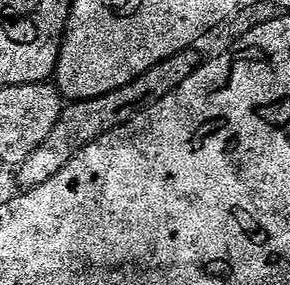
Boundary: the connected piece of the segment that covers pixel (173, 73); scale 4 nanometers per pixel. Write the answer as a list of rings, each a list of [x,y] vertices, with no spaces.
[[[189,48],[184,53],[173,55],[149,67],[149,71],[133,79],[133,83],[125,83],[125,87],[117,87],[117,91],[109,91],[109,95],[68,104],[60,112],[59,122],[53,127],[49,139],[45,139],[45,143],[41,143],[41,147],[37,147],[37,151],[33,151],[33,155],[26,157],[22,165],[18,166],[17,173],[19,173],[20,183],[23,184],[22,188],[31,191],[36,187],[46,186],[47,181],[61,172],[80,149],[84,149],[98,137],[103,137],[122,125],[128,125],[138,113],[143,112],[150,105],[157,104],[161,99],[165,99],[165,95],[181,87],[181,83],[185,83],[189,75],[199,70],[200,62],[195,61],[195,52],[194,48]]]

